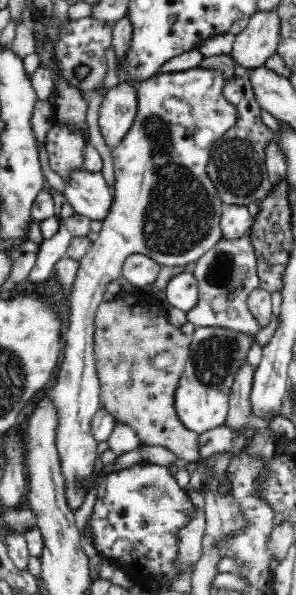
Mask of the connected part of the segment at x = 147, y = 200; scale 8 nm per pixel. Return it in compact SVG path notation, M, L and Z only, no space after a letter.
M194 68L186 71L160 74L144 80L137 88L138 111L133 126L124 139L112 148L115 171L115 193L110 211L103 219L101 231L93 236L90 250L78 261L79 269L74 279L69 301L70 317L65 333L64 363L60 365L58 379L49 390L50 399L57 407L59 429L56 445L64 476L64 495L68 508L74 512L84 504L96 459L95 440L91 430L94 414L101 408L98 371L94 353L96 311L103 303L108 283L121 276L124 261L134 254L150 257L168 267L194 265L223 237L220 220L225 204L217 195L214 182L206 173L212 143L222 137L236 121L236 108L222 95L224 79L217 69Z

